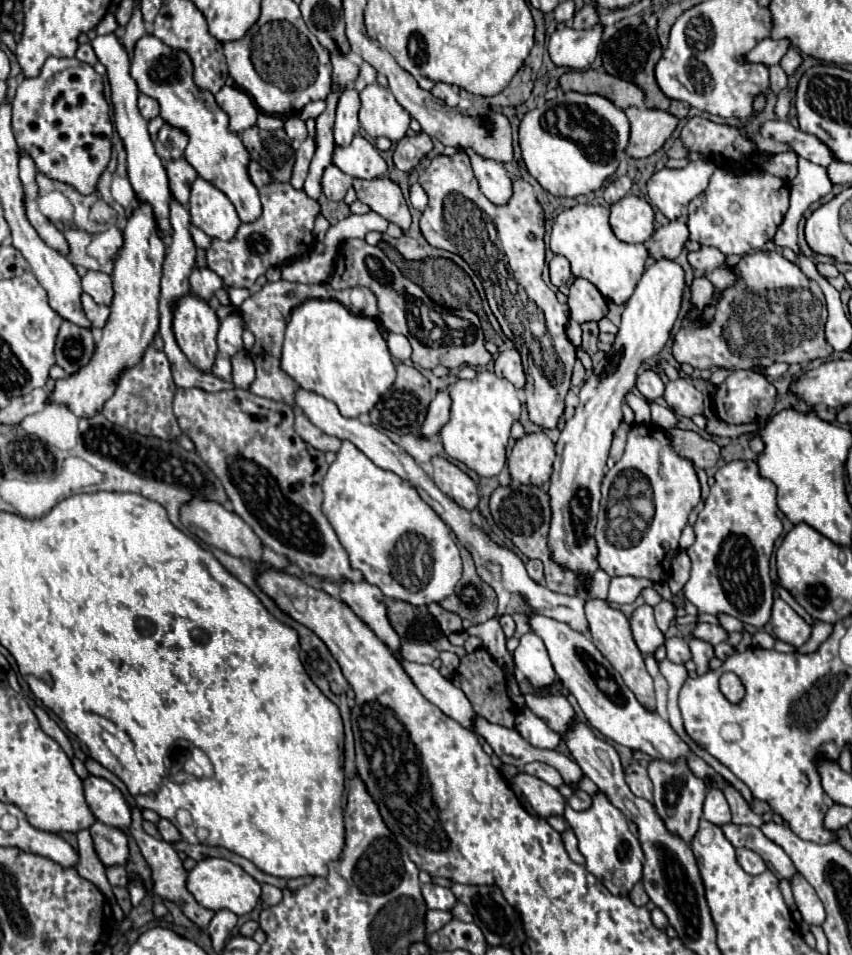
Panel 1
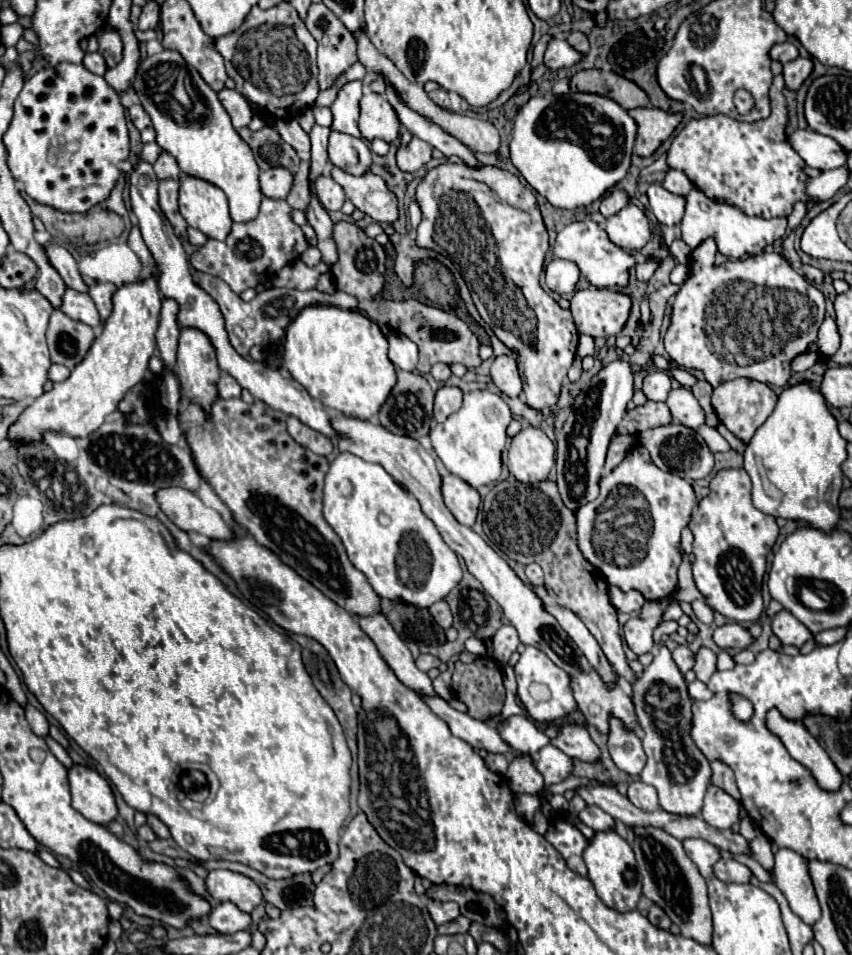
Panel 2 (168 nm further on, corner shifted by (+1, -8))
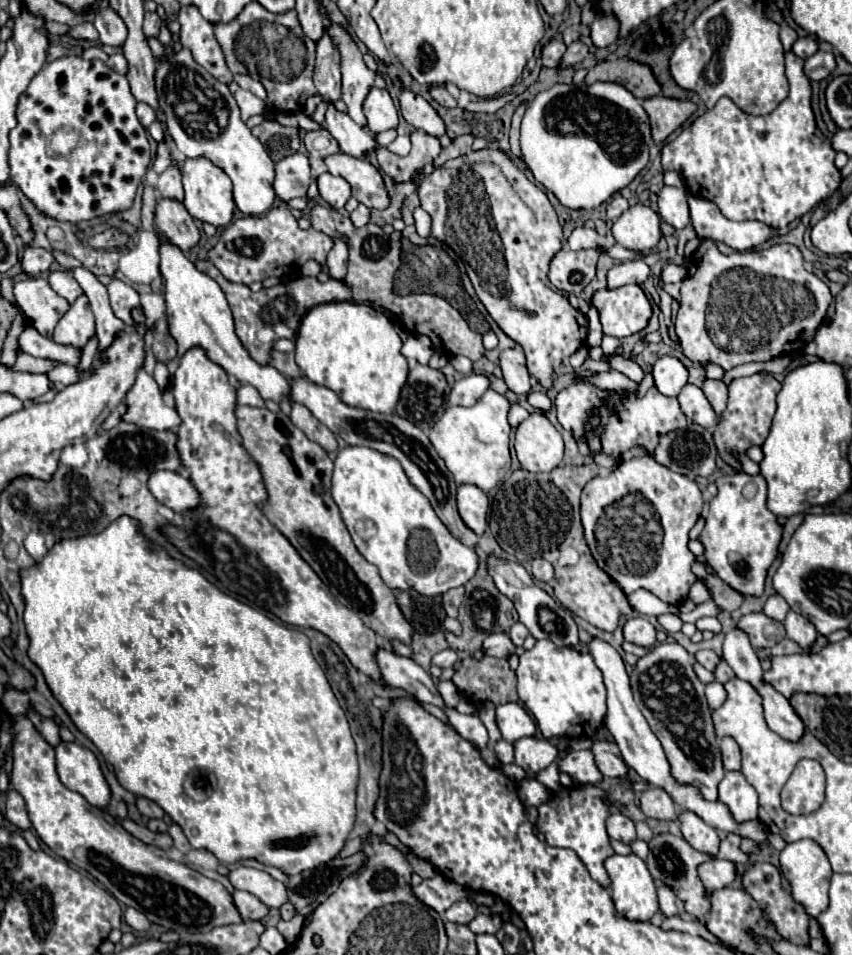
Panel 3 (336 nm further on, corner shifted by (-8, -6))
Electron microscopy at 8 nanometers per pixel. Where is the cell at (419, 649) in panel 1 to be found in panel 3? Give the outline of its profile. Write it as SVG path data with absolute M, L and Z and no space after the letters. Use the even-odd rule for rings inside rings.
M441 650L439 654L433 656L433 664L439 668L453 668L457 664L457 654L453 650Z

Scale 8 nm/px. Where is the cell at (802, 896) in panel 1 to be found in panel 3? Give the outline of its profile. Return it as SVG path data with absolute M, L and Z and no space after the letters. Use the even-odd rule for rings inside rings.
M805 838L805 840L797 840L797 842L787 844L781 852L781 872L791 882L791 890L793 890L795 900L801 902L811 916L819 916L827 908L827 904L829 904L827 890L829 890L829 880L831 880L833 872L831 872L831 864L827 860L827 854L823 852L823 848L815 840Z

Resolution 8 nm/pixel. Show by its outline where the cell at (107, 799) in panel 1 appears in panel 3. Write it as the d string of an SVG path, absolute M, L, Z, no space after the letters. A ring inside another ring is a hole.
M59 742L55 748L55 766L59 780L73 792L79 792L91 806L105 810L109 806L109 786L101 774L95 754L75 742Z

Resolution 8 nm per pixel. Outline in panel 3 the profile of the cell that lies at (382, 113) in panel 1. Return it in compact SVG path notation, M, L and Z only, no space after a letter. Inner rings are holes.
M371 88L365 102L363 102L363 114L367 116L367 126L371 132L379 134L389 128L397 128L399 124L399 112L389 96L387 90Z

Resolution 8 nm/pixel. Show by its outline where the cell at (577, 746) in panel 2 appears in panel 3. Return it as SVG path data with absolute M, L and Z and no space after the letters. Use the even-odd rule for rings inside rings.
M595 742L591 752L595 754L595 760L597 760L597 766L601 768L601 772L605 776L611 776L611 778L627 778L627 772L629 772L629 766L625 764L625 760L621 758L621 752L617 748L615 742Z

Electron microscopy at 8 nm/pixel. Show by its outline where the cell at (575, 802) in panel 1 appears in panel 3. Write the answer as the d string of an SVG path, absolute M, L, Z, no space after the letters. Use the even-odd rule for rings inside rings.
M611 814L607 818L607 832L613 840L619 840L623 844L631 844L635 840L635 824L623 814Z

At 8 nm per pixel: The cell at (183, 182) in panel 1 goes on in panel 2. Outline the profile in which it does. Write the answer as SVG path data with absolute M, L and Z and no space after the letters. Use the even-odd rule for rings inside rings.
M174 178L168 180L160 180L160 188L158 188L158 196L160 196L160 208L166 214L166 218L170 220L170 224L174 226L174 232L178 236L186 234L186 220L182 218L180 210L178 210L178 190L180 190L180 182Z

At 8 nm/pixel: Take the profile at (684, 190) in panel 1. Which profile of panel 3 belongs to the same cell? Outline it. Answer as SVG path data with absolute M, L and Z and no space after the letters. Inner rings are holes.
M663 186L659 192L659 216L675 230L689 226L687 194L675 186Z

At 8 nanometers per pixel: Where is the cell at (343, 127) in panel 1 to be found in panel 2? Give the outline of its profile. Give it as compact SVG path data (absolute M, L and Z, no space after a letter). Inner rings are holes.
M348 82L340 88L336 102L332 104L332 130L358 138L358 118L360 118L360 98L362 98L362 82Z

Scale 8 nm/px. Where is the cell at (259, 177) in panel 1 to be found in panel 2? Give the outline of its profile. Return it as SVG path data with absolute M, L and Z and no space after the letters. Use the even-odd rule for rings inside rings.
M272 168L260 172L260 190L268 198L286 198L288 190L292 188L292 174L284 168Z

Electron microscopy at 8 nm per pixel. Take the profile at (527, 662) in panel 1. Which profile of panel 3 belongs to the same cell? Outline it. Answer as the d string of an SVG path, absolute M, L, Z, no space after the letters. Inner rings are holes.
M537 640L531 650L525 650L519 656L517 666L517 694L519 700L527 706L527 710L533 714L539 732L543 738L553 736L565 736L565 738L591 738L595 730L603 724L607 706L605 706L605 684L601 670L595 666L593 656L587 650L575 650L575 648L559 648L551 640Z

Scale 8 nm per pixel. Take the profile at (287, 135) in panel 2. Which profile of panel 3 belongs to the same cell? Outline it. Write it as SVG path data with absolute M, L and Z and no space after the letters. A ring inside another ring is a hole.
M325 128L307 132L305 138L303 138L303 144L305 144L311 158L325 158L325 156L337 154L341 150L337 140Z

